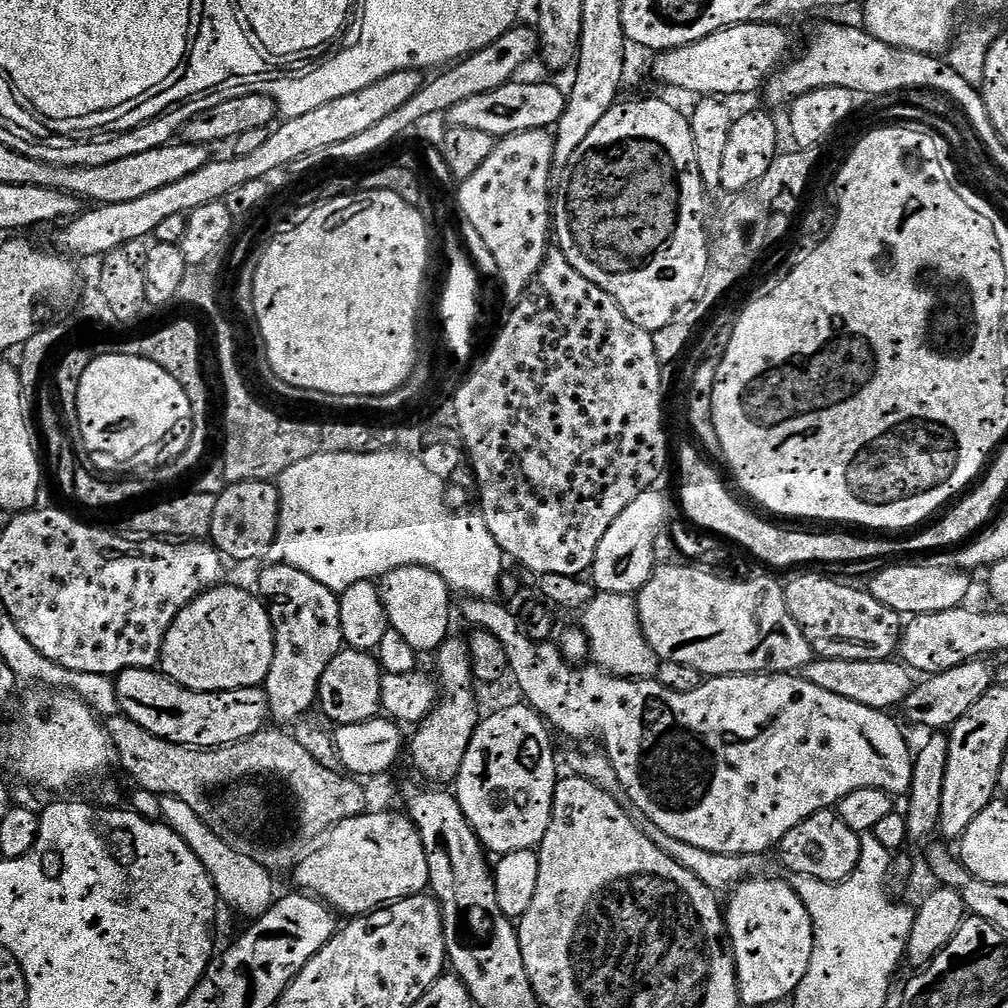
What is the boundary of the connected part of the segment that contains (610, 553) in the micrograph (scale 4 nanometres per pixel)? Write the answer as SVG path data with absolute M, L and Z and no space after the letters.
M656 490L643 492L606 530L602 542L598 542L598 554L594 554L594 562L590 569L590 577L597 584L600 592L613 592L623 596L632 596L650 582L658 565L654 554L654 542L661 532L665 531L668 520L668 500L659 496Z

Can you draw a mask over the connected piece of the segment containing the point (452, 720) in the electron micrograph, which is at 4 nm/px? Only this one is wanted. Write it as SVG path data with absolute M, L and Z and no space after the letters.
M449 638L434 653L438 675L438 703L432 707L432 713L421 720L416 732L410 736L412 764L425 776L425 781L436 786L448 786L462 770L462 758L474 738L476 727L480 725L482 711L476 705L476 692L472 678L472 663L467 639Z

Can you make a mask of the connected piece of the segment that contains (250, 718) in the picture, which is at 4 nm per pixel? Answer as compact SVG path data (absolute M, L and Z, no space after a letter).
M127 668L115 677L115 681L121 713L129 720L138 722L138 726L150 730L150 734L175 744L191 744L194 748L221 748L227 744L237 744L240 740L265 731L267 724L264 723L270 720L268 696L263 687L239 688L229 692L195 692L183 688L164 675L163 671L151 668Z

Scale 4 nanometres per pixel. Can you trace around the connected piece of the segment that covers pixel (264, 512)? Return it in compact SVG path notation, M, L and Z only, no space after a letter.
M247 480L237 484L229 484L224 493L216 496L214 518L212 519L211 543L217 552L223 554L229 561L256 560L267 557L280 521L280 490L275 483L266 480Z

